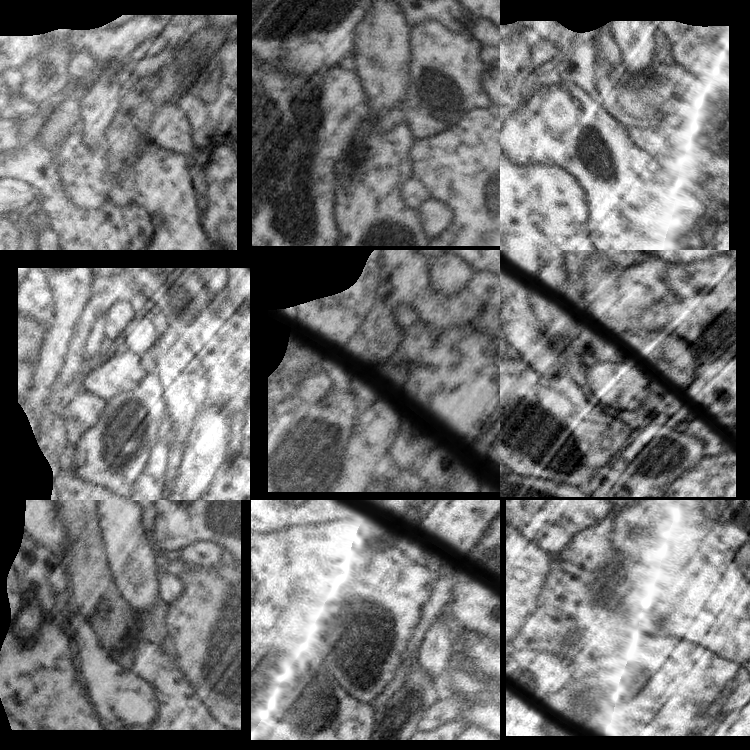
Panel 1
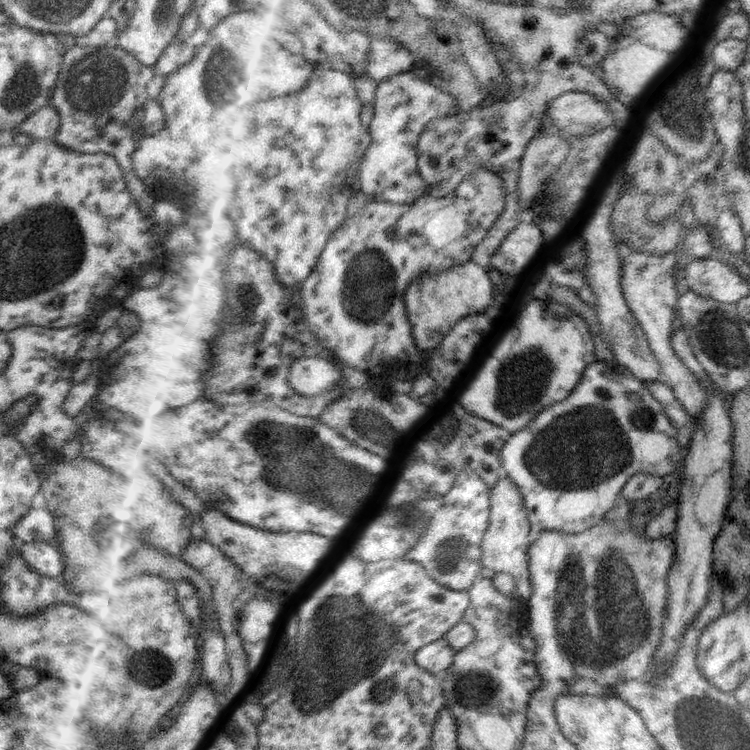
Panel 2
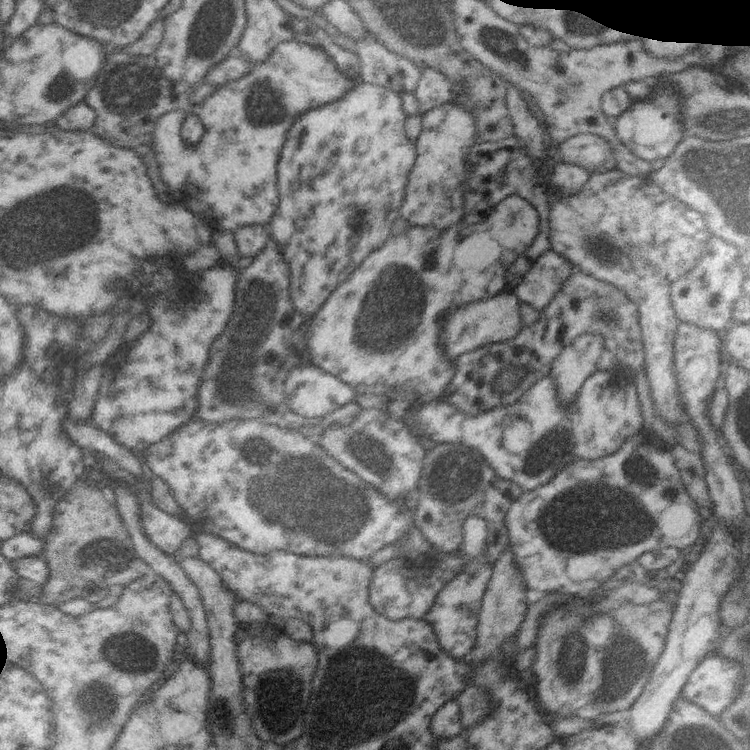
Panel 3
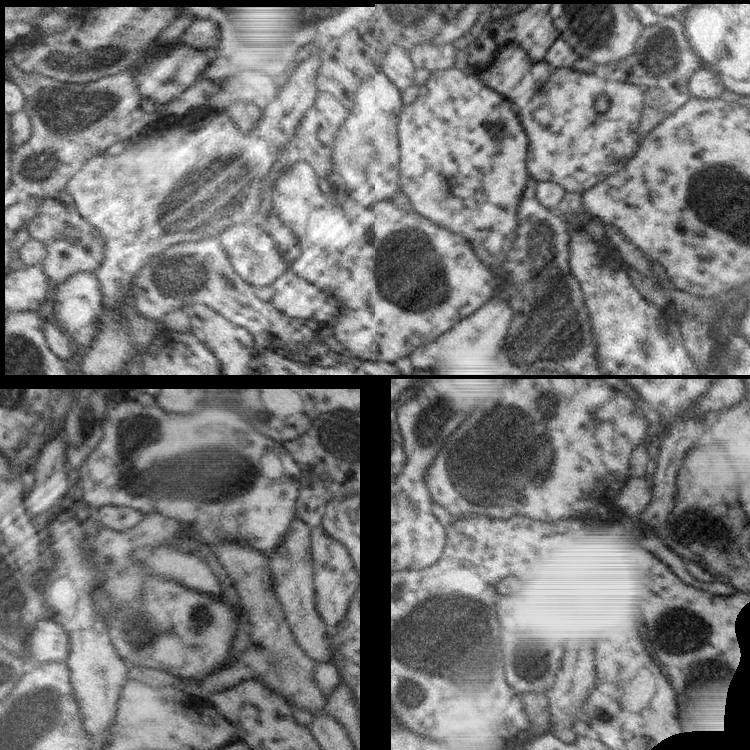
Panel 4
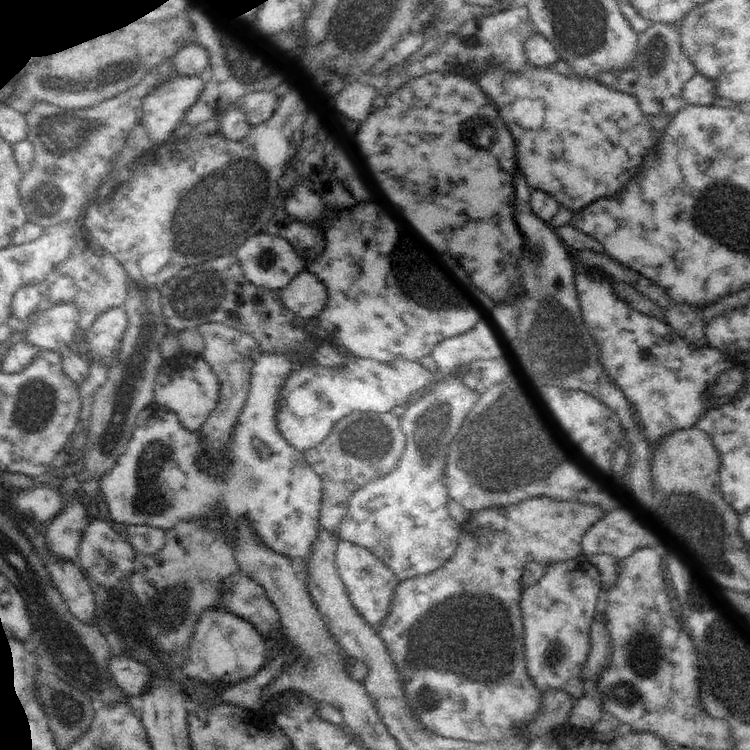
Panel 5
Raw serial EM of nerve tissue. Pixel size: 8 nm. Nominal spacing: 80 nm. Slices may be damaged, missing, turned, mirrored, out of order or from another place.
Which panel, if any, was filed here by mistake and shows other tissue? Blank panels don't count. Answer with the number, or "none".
none

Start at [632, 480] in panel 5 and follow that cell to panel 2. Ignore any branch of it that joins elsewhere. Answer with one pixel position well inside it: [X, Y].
[266, 331]

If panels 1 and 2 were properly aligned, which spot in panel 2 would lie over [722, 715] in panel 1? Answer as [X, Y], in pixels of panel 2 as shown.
[158, 468]

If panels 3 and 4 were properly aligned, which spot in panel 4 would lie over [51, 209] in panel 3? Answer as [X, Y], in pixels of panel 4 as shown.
[732, 185]

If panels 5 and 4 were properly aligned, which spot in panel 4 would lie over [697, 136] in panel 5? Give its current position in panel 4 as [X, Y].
[699, 128]

